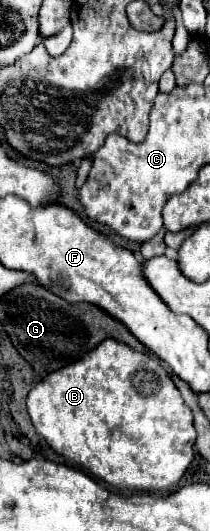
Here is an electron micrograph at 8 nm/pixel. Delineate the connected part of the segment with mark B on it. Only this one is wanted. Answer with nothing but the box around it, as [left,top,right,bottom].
[27,339,193,491]

